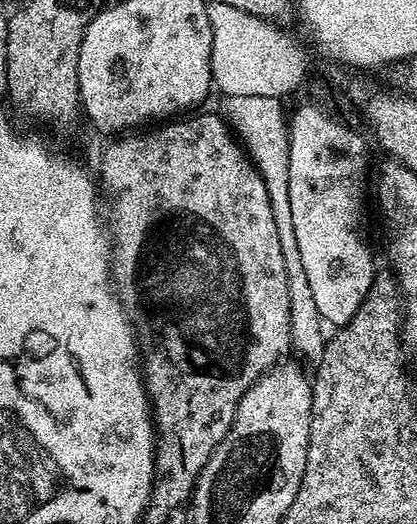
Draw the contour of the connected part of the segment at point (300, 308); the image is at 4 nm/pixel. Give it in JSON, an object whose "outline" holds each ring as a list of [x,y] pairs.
{"outline":[[[230,95],[225,97],[222,103],[224,103],[222,112],[227,123],[237,134],[251,163],[261,174],[261,178],[265,182],[265,189],[268,190],[269,204],[272,206],[276,232],[279,234],[280,248],[283,251],[285,277],[288,278],[291,347],[302,358],[303,367],[307,371],[313,372],[318,368],[323,357],[326,334],[322,332],[324,324],[314,303],[294,234],[294,223],[292,222],[292,211],[288,196],[289,121],[286,110],[284,112],[282,108],[283,101],[280,98]]]}

